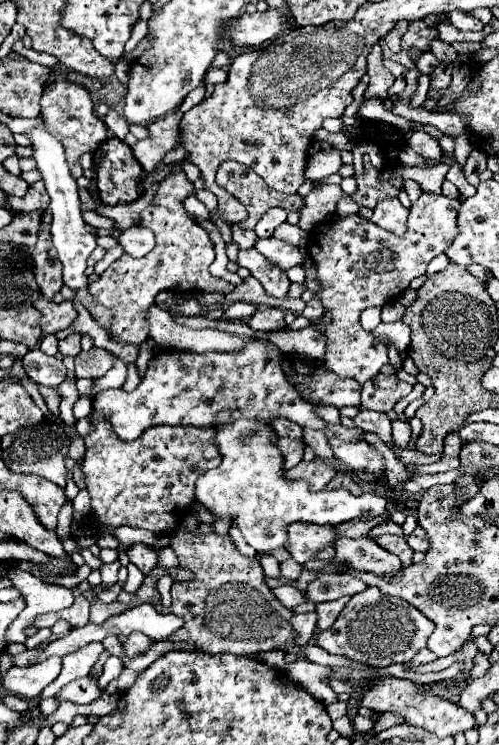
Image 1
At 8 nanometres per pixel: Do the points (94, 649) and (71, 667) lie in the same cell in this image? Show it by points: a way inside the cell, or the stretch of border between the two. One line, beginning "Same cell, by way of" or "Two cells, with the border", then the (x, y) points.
Same cell, by way of (84, 661)

